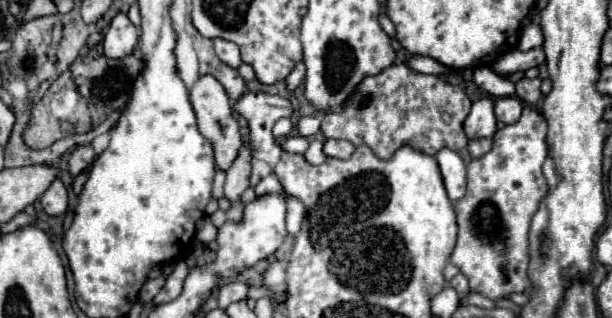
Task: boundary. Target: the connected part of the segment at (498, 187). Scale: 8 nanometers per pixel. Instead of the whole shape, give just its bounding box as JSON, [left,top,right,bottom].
[450,108,546,300]

